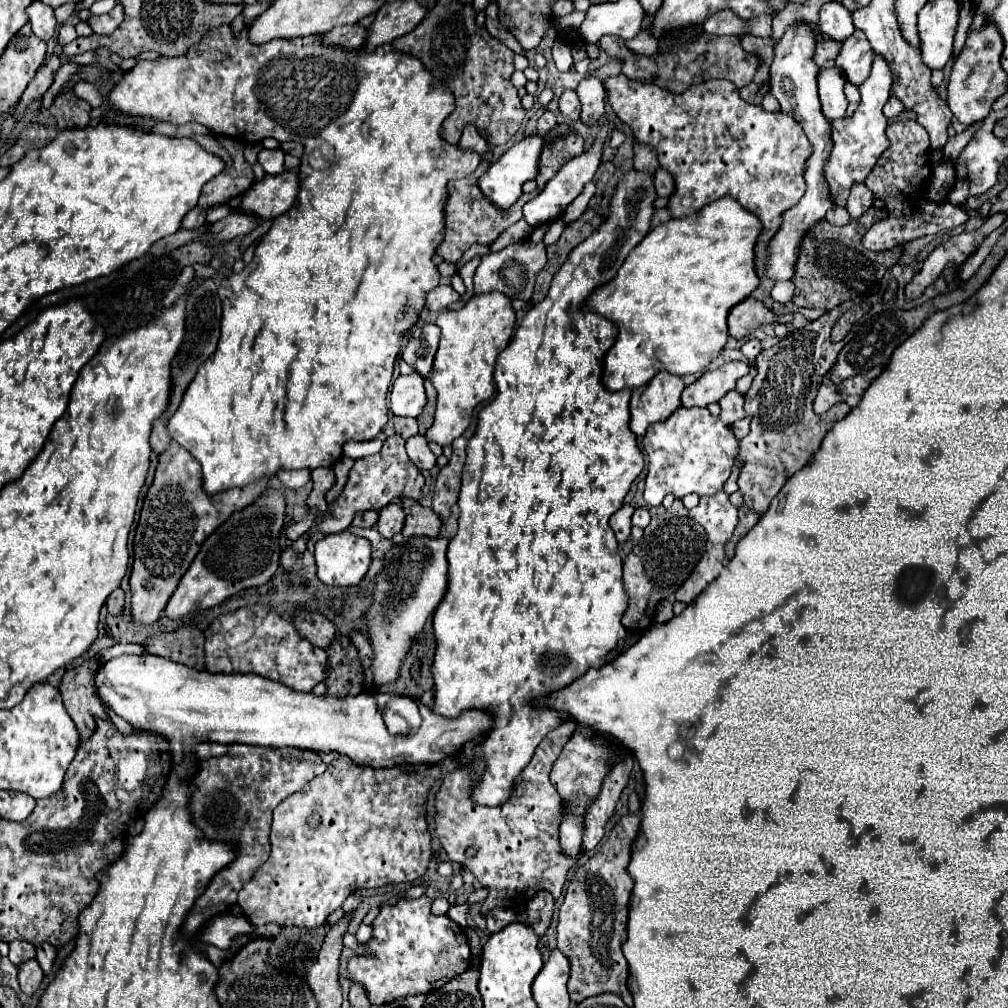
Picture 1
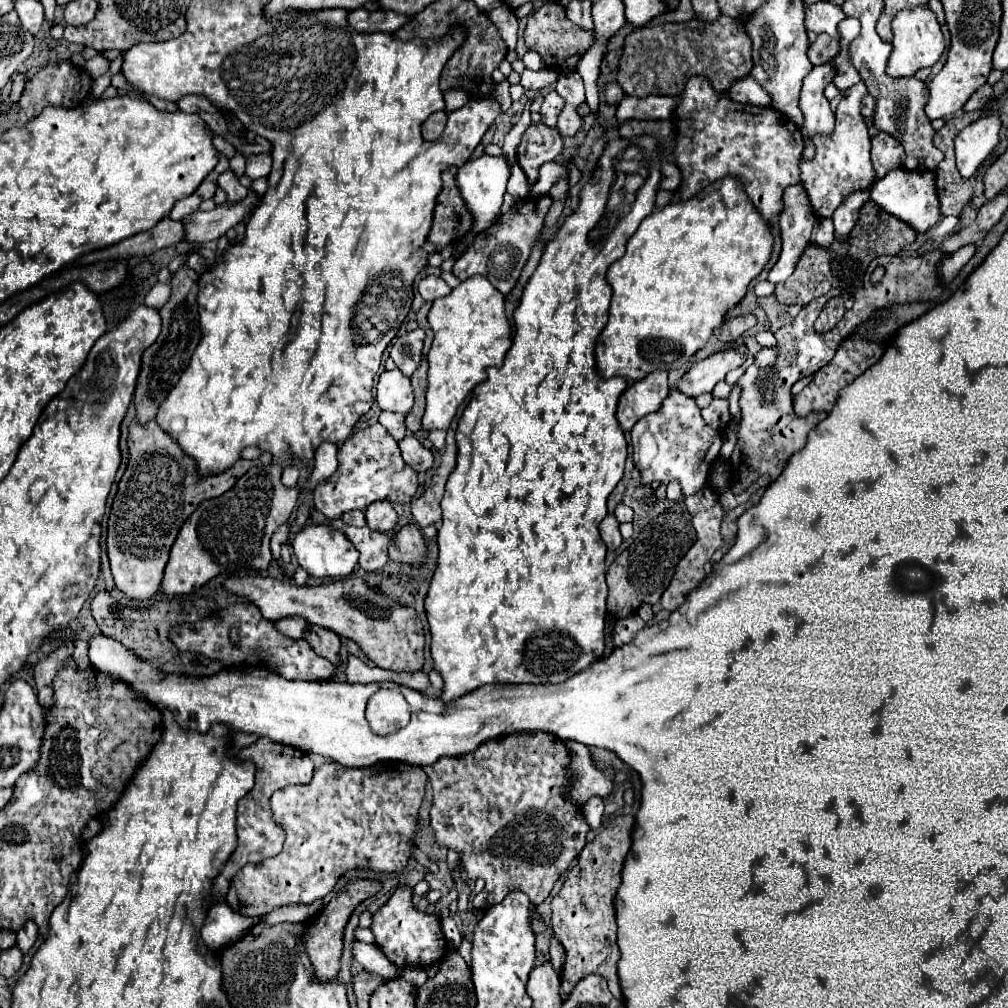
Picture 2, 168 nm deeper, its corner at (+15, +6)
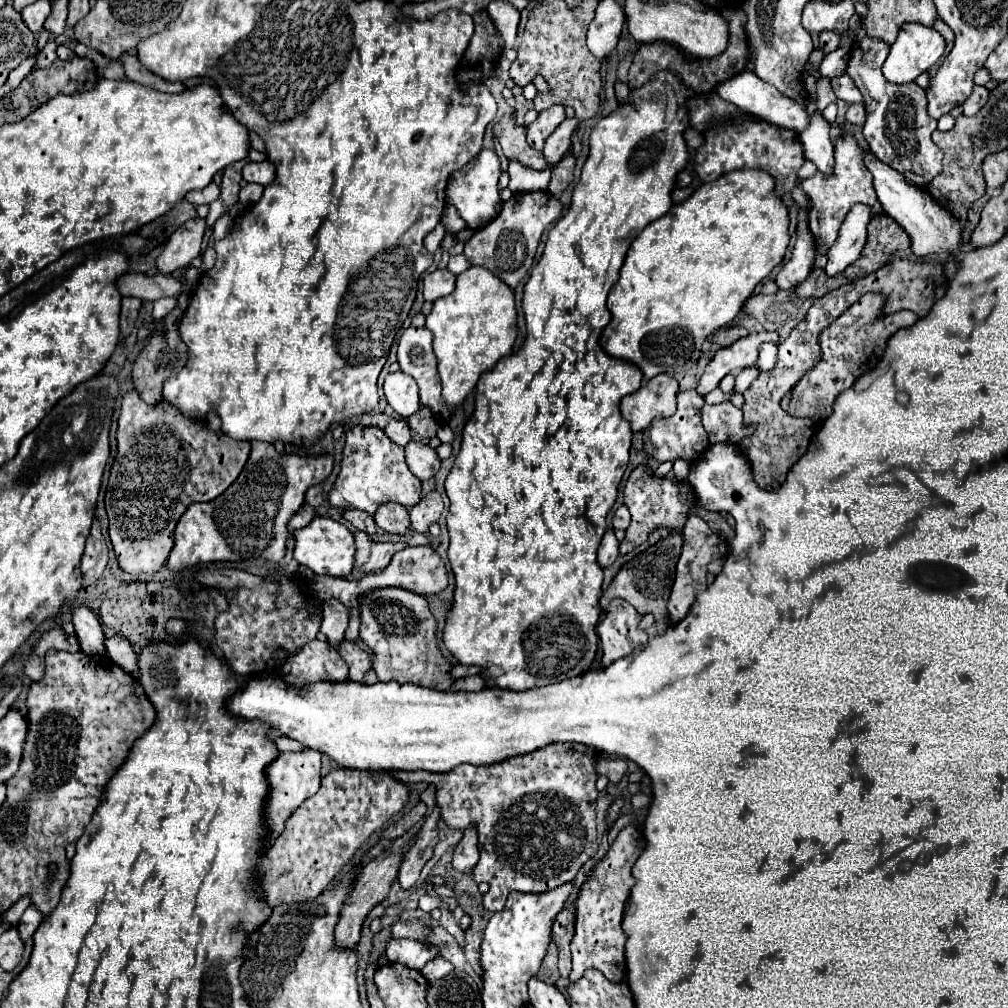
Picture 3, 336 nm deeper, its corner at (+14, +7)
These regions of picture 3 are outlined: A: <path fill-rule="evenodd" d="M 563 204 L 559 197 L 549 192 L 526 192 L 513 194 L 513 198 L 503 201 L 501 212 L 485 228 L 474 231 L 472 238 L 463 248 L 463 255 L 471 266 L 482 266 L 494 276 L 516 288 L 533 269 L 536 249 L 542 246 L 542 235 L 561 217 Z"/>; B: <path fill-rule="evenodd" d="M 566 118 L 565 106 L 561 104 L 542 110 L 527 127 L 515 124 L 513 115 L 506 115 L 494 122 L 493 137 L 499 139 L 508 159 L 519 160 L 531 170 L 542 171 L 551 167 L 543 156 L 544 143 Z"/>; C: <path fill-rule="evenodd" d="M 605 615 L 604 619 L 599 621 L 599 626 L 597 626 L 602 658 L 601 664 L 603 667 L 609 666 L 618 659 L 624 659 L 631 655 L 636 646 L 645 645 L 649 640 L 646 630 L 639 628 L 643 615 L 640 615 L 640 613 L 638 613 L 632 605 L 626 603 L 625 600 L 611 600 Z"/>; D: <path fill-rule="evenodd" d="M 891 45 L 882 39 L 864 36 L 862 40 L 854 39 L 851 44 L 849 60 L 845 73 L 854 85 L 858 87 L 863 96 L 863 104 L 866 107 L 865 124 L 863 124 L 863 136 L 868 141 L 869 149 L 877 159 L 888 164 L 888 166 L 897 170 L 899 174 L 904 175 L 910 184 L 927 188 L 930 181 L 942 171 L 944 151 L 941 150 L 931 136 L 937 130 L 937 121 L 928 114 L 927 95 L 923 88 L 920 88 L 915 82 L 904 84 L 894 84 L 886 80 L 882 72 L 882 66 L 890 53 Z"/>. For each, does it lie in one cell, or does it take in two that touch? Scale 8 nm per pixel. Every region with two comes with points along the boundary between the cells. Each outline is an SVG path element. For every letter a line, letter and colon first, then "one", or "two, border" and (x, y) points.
A: one
B: two, border (526, 127), (528, 142), (542, 151)
C: one
D: one

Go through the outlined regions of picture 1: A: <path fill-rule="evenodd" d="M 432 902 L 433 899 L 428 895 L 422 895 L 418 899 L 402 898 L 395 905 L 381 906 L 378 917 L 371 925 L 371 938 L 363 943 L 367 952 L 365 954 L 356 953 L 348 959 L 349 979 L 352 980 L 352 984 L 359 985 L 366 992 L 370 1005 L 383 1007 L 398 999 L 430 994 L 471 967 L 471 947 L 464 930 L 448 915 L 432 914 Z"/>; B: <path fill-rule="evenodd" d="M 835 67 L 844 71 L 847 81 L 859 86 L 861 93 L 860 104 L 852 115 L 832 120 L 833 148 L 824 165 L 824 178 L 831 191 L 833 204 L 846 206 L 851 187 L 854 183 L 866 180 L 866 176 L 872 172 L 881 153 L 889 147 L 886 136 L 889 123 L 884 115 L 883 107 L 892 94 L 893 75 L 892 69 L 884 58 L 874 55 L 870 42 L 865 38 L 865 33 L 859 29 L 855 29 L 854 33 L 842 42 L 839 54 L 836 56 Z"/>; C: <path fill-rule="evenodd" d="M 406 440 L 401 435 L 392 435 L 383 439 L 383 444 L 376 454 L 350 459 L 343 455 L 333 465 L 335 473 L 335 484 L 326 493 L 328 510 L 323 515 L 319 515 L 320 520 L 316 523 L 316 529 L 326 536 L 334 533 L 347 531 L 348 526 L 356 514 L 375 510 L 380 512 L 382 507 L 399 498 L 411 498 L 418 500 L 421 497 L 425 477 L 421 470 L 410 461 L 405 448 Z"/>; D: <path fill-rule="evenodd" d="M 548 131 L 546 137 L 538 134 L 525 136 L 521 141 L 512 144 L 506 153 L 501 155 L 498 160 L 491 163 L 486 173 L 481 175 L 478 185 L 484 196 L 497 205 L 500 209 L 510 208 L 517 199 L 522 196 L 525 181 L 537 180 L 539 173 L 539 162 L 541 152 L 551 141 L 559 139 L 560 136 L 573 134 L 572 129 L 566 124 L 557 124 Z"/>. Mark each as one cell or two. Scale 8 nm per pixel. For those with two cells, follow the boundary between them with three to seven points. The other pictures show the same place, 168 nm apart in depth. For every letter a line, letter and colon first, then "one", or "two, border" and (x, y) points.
A: one
B: two, border (875, 56), (871, 62), (869, 73), (859, 86)
C: two, border (355, 460), (347, 473), (347, 478), (341, 491), (329, 504)
D: one

